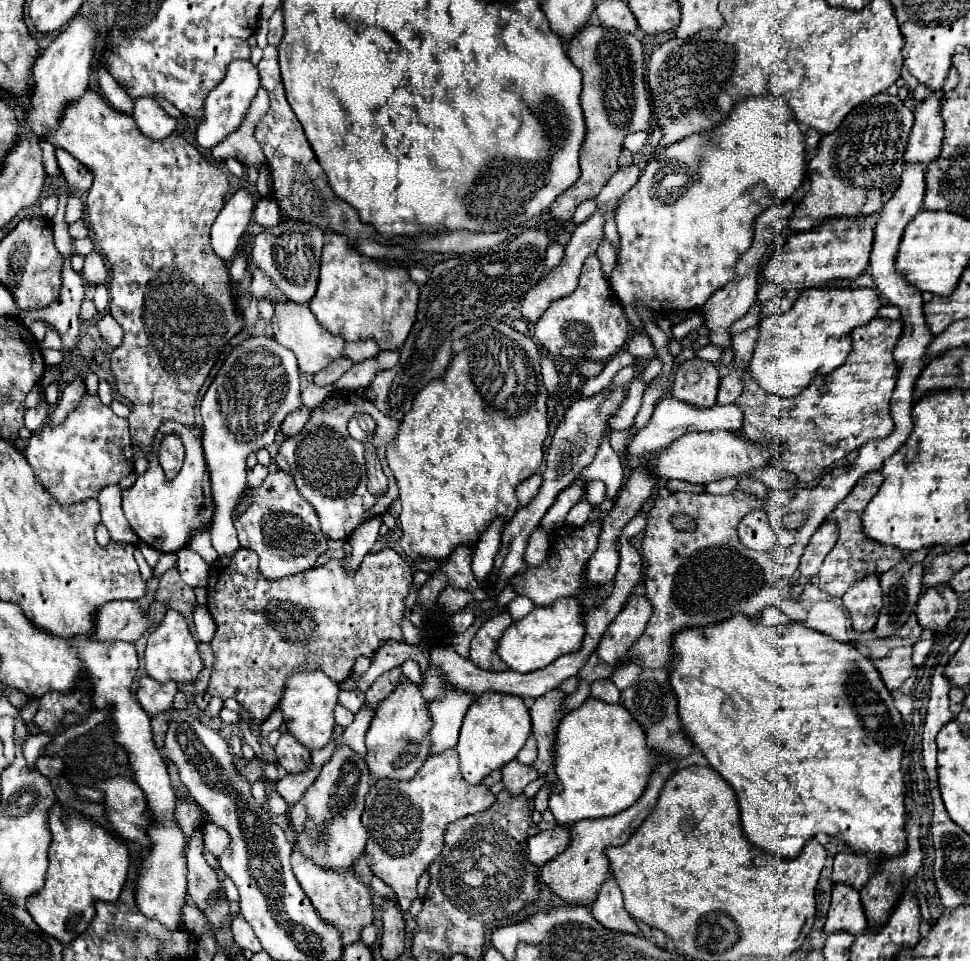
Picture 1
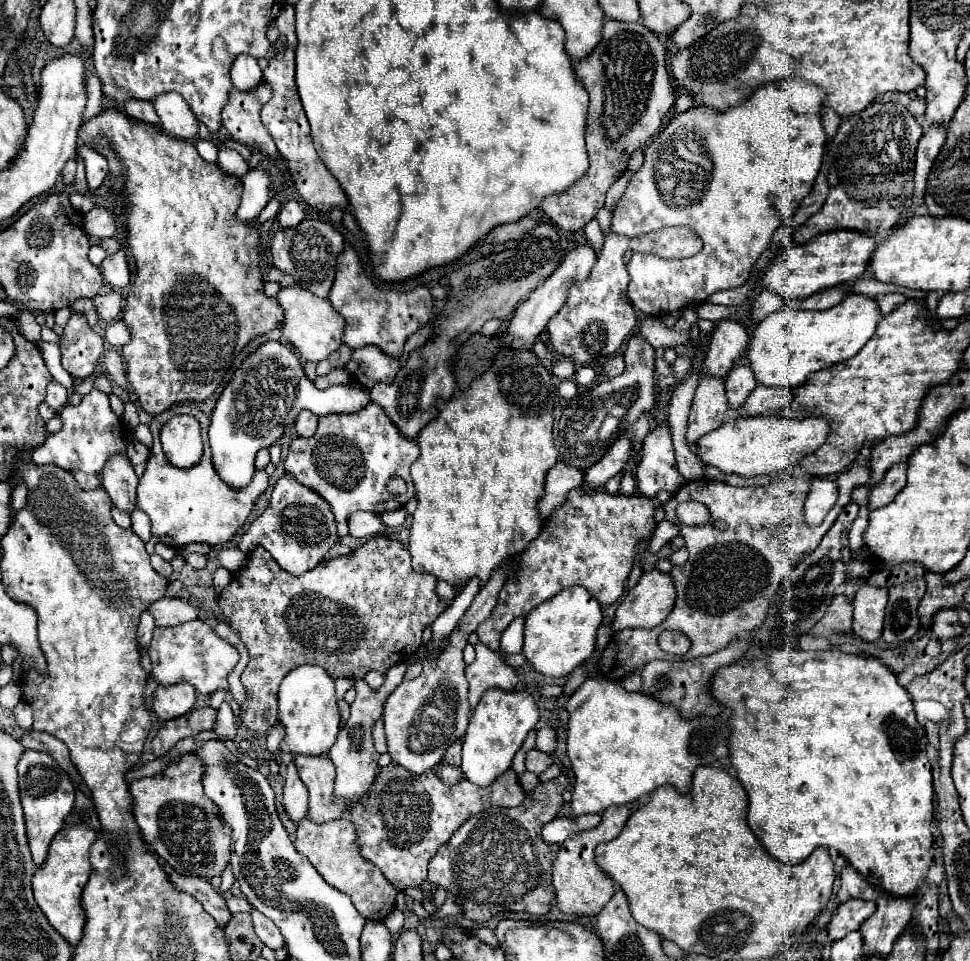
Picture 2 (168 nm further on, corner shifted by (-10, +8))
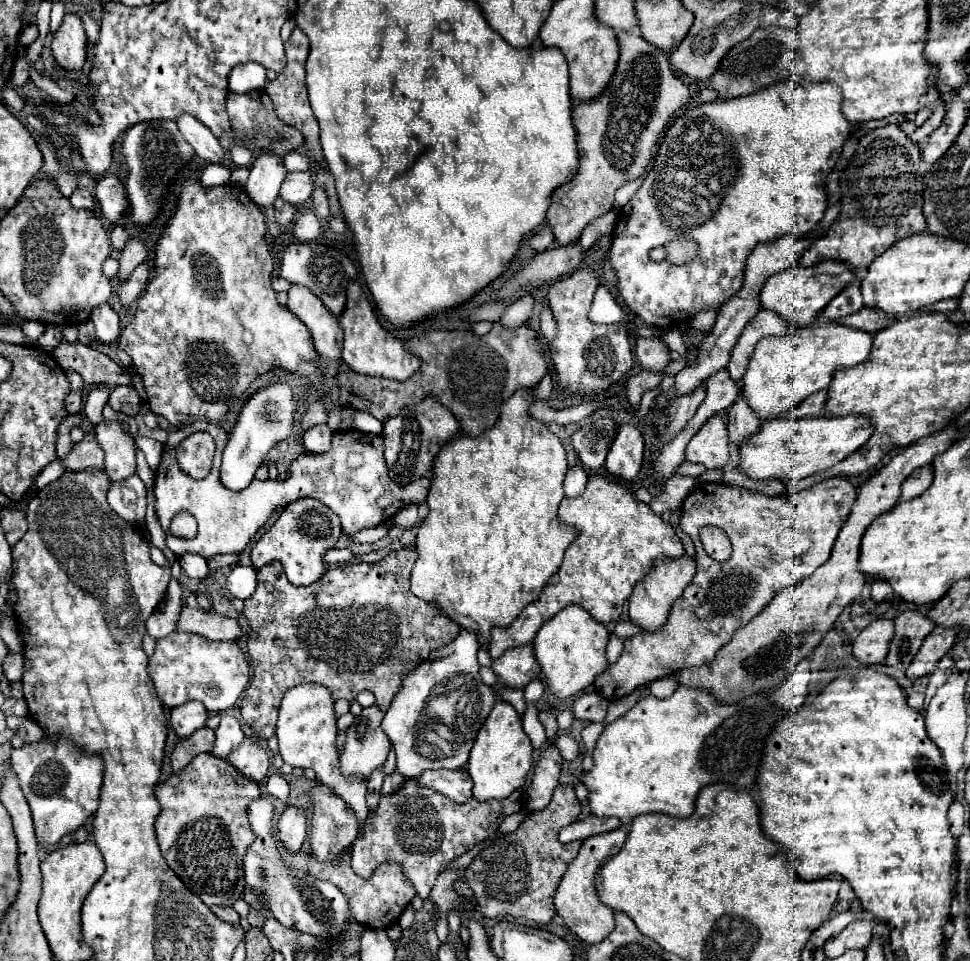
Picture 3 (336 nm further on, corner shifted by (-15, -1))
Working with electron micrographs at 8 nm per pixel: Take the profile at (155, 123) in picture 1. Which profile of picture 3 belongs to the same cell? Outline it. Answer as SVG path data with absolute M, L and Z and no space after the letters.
M182 114L178 120L178 128L188 140L188 144L196 150L196 154L206 162L224 162L226 150L220 146L218 138L196 118L190 118L190 114Z

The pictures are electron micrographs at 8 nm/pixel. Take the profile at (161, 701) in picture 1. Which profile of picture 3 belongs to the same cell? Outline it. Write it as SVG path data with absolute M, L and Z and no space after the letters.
M188 702L172 710L170 724L180 738L192 736L200 726L206 726L208 710L200 702Z

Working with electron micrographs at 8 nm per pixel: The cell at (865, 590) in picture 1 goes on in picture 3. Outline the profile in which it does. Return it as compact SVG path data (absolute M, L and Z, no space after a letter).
M874 620L854 640L854 644L852 644L854 652L852 654L864 666L882 664L886 654L888 654L888 646L890 646L892 638L894 638L894 622Z

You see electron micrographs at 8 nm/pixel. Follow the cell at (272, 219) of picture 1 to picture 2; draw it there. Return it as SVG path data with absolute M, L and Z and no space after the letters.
M287 201L281 205L279 213L277 213L277 221L281 227L293 227L293 225L299 225L303 221L305 213L303 213L303 207L297 203L297 201Z

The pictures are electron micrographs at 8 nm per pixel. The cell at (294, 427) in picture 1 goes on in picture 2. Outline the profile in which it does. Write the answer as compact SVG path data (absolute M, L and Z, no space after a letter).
M301 411L295 421L295 431L299 433L299 437L311 437L317 429L317 421L319 417L313 415L311 411Z

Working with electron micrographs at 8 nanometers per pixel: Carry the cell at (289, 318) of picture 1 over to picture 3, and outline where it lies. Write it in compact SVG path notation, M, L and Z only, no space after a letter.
M292 284L288 290L286 308L296 314L312 332L316 352L326 360L338 360L342 352L342 328L338 318L316 298L306 286Z

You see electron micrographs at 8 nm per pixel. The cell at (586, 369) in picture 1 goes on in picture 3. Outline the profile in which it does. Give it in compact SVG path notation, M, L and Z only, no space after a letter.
M648 370L636 374L636 376L630 376L628 378L628 402L630 406L636 406L642 398L642 394L646 390L652 390L652 388L658 388L662 384L662 374L652 374Z

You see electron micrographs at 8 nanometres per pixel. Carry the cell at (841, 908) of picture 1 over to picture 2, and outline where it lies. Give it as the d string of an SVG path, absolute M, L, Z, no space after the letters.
M859 899L845 901L843 905L837 907L831 923L827 925L831 941L841 939L851 931L857 931L861 927L861 923L867 917L871 917L873 913L875 913L875 903L873 901L859 901Z

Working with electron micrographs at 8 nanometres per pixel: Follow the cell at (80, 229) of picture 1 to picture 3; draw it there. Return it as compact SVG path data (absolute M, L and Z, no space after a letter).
M114 226L110 230L110 242L112 242L114 250L124 250L128 238L130 238L130 234L128 234L128 230L124 226Z

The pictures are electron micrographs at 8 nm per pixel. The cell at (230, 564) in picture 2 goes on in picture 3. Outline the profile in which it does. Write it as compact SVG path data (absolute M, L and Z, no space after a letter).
M238 564L228 576L228 590L240 600L250 598L256 590L256 570L252 566Z

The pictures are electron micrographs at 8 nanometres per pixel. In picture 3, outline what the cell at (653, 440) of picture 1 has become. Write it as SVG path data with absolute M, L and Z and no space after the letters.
M828 388L812 394L810 398L806 398L798 408L790 410L786 416L788 418L802 418L802 416L820 416L824 412L824 402L828 398Z

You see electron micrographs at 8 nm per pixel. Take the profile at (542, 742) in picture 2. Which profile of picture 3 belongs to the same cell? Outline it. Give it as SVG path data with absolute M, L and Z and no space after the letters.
M558 736L554 744L560 748L562 758L568 760L568 762L572 762L572 760L580 754L580 746L578 746L578 742L576 742L574 738L570 738L570 736Z

